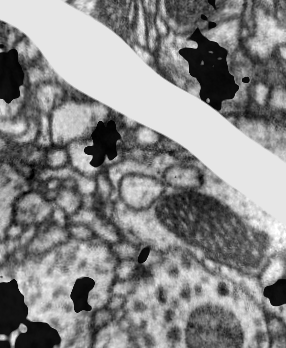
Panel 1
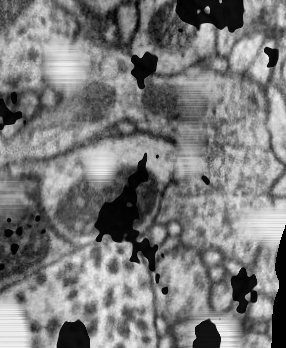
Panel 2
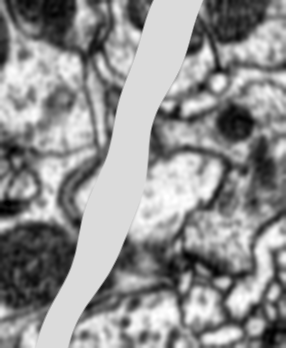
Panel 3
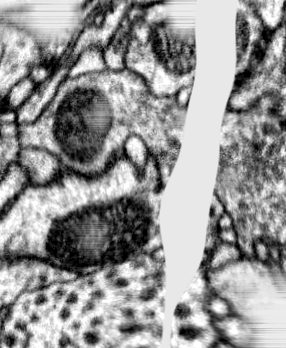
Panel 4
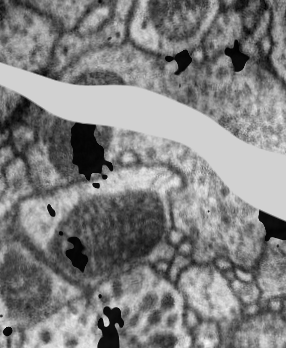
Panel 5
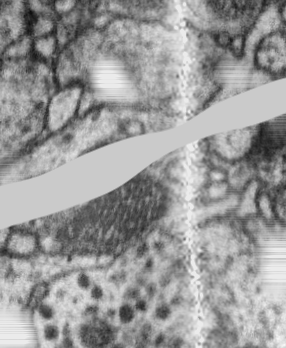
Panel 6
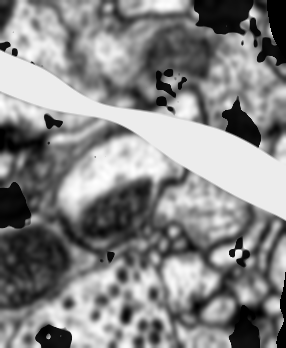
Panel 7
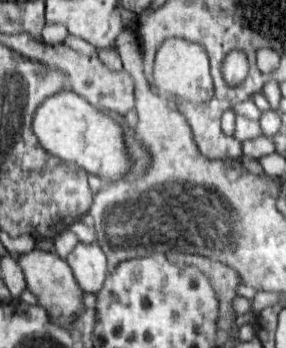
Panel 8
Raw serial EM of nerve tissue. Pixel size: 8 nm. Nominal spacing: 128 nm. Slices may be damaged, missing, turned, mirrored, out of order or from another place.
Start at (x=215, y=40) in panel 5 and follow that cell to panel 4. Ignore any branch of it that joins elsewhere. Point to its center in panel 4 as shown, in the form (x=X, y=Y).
(x=268, y=78)

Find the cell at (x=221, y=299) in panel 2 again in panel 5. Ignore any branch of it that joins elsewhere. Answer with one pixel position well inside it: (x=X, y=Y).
(x=249, y=292)

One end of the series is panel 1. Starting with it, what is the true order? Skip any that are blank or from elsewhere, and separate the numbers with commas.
1, 6, 4, 5, 2, 7, 3, 8

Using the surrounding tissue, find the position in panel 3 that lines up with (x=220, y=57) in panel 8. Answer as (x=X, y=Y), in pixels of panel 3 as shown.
(x=21, y=101)

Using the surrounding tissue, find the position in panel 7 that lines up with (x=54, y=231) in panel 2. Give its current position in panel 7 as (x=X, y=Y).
(x=56, y=255)

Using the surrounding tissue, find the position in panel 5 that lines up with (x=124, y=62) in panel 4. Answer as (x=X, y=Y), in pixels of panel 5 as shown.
(x=132, y=40)

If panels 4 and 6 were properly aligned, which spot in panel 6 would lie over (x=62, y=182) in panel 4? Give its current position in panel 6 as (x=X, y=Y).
(x=94, y=116)

